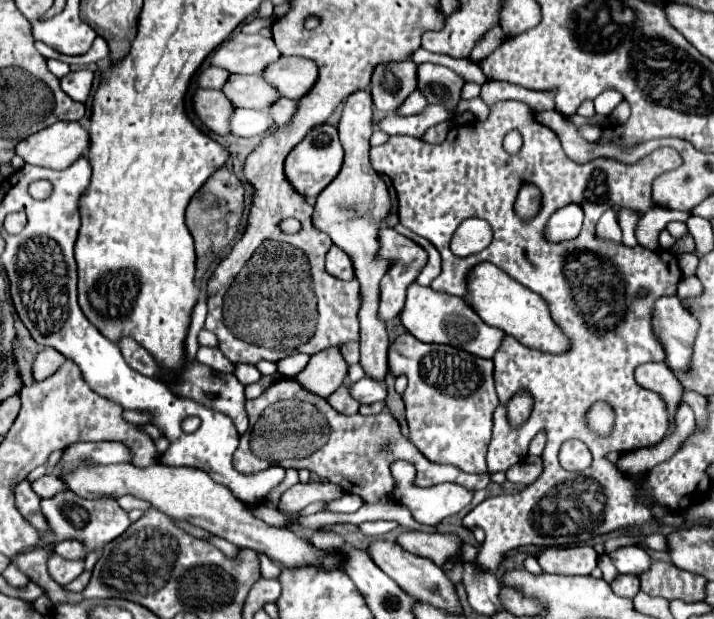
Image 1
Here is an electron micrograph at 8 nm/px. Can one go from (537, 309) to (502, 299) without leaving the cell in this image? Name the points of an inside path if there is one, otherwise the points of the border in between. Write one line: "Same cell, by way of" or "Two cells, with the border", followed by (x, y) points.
Same cell, by way of (503, 301)

